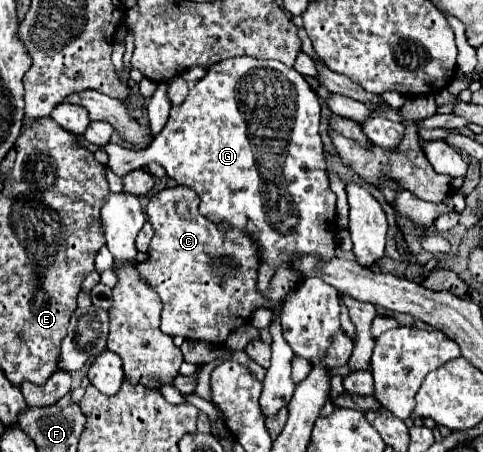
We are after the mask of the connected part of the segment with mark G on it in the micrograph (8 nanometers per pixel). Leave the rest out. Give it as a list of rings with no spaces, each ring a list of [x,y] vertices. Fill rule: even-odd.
[[[241,56],[241,58],[227,58],[223,62],[217,62],[215,66],[209,66],[207,68],[207,74],[189,90],[189,96],[187,100],[181,104],[181,106],[173,106],[171,108],[171,114],[169,114],[169,120],[165,124],[165,128],[151,140],[151,144],[143,150],[129,150],[129,148],[123,148],[119,144],[105,144],[101,150],[107,152],[109,156],[109,166],[111,170],[117,174],[117,176],[123,176],[127,174],[129,170],[135,170],[135,168],[143,168],[147,166],[149,162],[157,162],[161,164],[165,170],[167,170],[167,176],[177,180],[177,184],[183,184],[183,186],[189,186],[193,188],[199,198],[201,198],[201,214],[205,218],[209,218],[211,222],[215,222],[219,228],[223,230],[231,230],[231,228],[237,228],[237,230],[245,230],[247,222],[253,222],[257,228],[259,228],[259,240],[257,240],[257,256],[259,256],[259,274],[257,274],[257,286],[259,286],[259,292],[269,300],[269,294],[271,294],[271,282],[275,278],[275,272],[285,266],[287,270],[295,272],[299,276],[299,280],[295,282],[295,286],[291,290],[287,290],[287,294],[283,296],[283,300],[279,300],[277,304],[269,306],[271,310],[271,326],[269,326],[269,332],[273,336],[273,342],[271,342],[271,348],[273,348],[273,356],[271,356],[271,366],[267,368],[267,376],[265,376],[265,382],[263,382],[263,394],[259,398],[259,404],[261,404],[261,410],[265,416],[273,416],[277,414],[283,406],[289,404],[289,400],[293,398],[293,392],[295,392],[295,384],[291,380],[291,360],[293,360],[293,350],[291,346],[287,346],[287,340],[283,338],[283,328],[281,328],[281,310],[283,310],[283,302],[287,302],[287,298],[295,292],[295,288],[305,280],[303,274],[299,272],[299,268],[293,266],[293,258],[295,256],[303,256],[303,254],[315,254],[319,256],[321,260],[331,260],[335,258],[335,230],[337,230],[337,224],[335,224],[335,202],[337,202],[337,196],[335,192],[329,188],[329,178],[327,178],[327,164],[325,164],[325,156],[323,156],[323,142],[321,142],[321,136],[319,136],[319,100],[317,100],[317,94],[311,90],[311,86],[307,84],[307,80],[295,70],[295,68],[289,68],[285,66],[283,62],[279,60],[255,60],[255,58],[247,58],[247,56]]]

